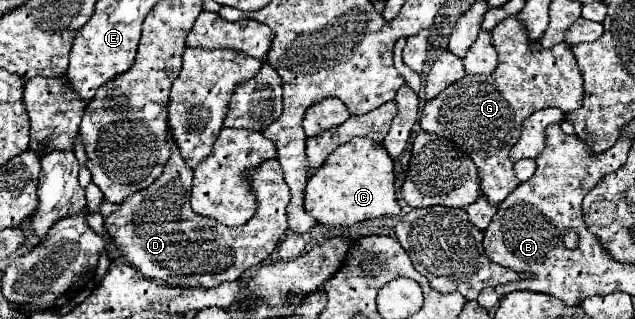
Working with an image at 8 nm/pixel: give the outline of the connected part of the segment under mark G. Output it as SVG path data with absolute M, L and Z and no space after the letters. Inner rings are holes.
M506 17L500 21L500 25L492 29L492 37L498 53L496 69L480 79L452 83L438 97L428 99L420 115L420 127L454 141L466 151L478 167L482 193L492 205L498 205L520 185L508 151L520 137L522 121L530 113L546 107L558 107L564 113L572 113L580 109L584 91L582 75L566 43L544 49L528 37L528 31L518 17Z

